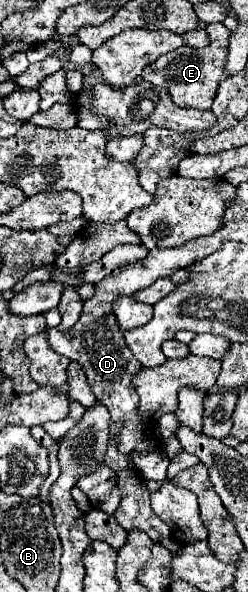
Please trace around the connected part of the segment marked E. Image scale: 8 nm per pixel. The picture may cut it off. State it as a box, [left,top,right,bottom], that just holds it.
[143,23,229,109]

